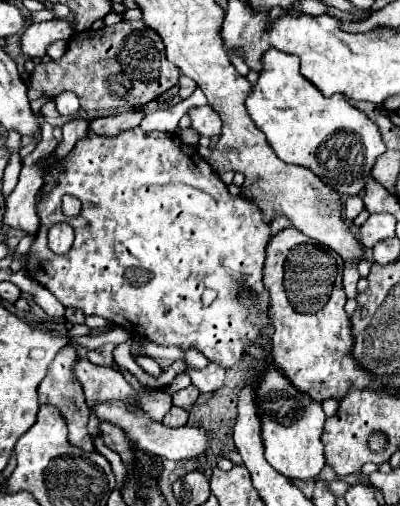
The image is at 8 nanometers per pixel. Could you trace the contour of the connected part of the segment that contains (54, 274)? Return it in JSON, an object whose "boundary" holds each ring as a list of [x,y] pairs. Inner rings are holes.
{"boundary":[[[140,126],[124,130],[118,136],[100,136],[90,130],[82,140],[76,142],[76,146],[62,160],[62,172],[60,172],[56,186],[42,198],[36,198],[36,212],[40,218],[40,228],[28,250],[26,270],[32,280],[36,280],[44,288],[48,288],[66,308],[78,308],[86,316],[102,316],[108,322],[122,326],[130,334],[132,332],[144,334],[140,338],[148,338],[150,342],[156,342],[156,344],[178,346],[182,350],[194,346],[208,360],[220,364],[222,368],[238,366],[242,360],[242,354],[244,354],[244,346],[260,344],[262,326],[270,326],[268,316],[266,316],[266,306],[268,306],[270,298],[266,294],[266,288],[262,286],[262,266],[264,266],[264,258],[266,258],[266,244],[270,242],[270,226],[266,222],[262,222],[262,214],[252,202],[246,202],[246,198],[242,198],[242,196],[230,196],[226,184],[210,168],[210,164],[198,154],[198,150],[194,146],[184,144],[176,134],[160,132],[160,130],[144,132]],[[64,194],[70,194],[82,202],[82,210],[78,216],[72,216],[72,218],[64,216],[64,212],[62,212]],[[58,222],[70,224],[76,232],[76,240],[74,240],[70,252],[64,256],[58,256],[48,248],[48,230],[52,224],[58,224]]]}

